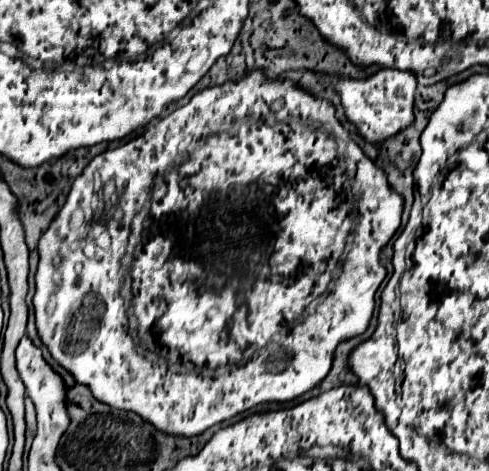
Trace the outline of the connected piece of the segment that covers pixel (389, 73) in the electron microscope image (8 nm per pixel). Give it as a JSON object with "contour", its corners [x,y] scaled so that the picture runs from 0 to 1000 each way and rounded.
{"contour":[[[781,144],[748,170],[716,170],[716,166],[687,170],[683,191],[699,208],[708,246],[720,263],[728,263],[728,272],[748,297],[773,306],[777,297],[789,297],[793,289],[806,289],[810,280],[818,280],[818,272],[830,272],[834,263],[843,263],[851,161],[838,161],[838,157],[843,153],[810,153],[802,144]]]}

